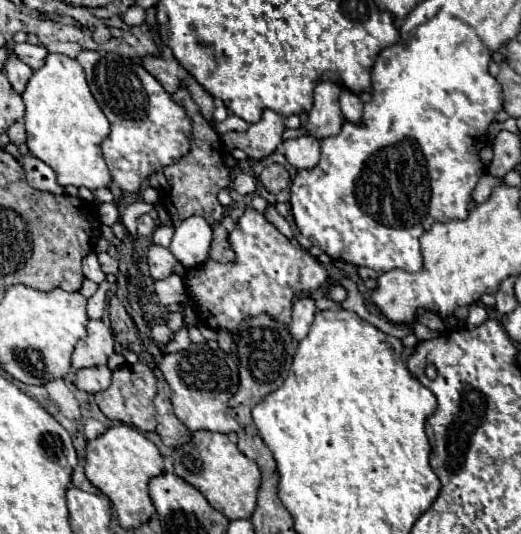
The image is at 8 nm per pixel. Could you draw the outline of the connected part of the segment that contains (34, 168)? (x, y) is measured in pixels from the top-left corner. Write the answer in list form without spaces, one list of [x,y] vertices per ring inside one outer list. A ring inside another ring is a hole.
[[[27,154],[27,156],[23,156],[19,162],[21,162],[21,166],[23,166],[25,174],[27,174],[27,182],[29,182],[33,188],[51,192],[51,194],[55,194],[55,196],[59,196],[59,194],[65,192],[65,188],[57,184],[57,174],[55,174],[55,170],[49,168],[49,166],[47,166],[45,162],[41,162],[39,158]]]

